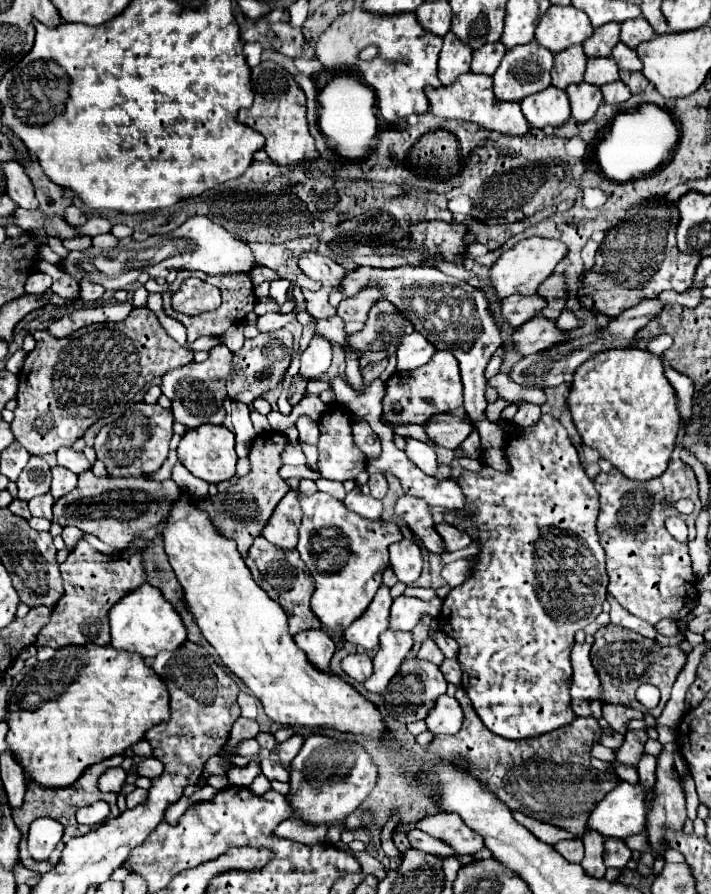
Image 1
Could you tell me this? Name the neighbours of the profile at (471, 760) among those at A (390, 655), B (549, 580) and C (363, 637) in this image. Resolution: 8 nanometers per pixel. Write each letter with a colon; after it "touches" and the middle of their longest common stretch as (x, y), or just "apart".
A: apart
B: touches (502, 736)
C: apart

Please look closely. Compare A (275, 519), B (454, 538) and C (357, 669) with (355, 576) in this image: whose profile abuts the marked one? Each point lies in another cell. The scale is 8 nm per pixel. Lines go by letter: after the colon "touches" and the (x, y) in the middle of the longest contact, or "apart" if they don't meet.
A: touches (301, 519)
B: apart
C: apart

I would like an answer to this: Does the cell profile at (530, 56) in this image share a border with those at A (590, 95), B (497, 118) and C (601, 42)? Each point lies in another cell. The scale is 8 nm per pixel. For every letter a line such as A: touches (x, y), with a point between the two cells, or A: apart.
A: apart
B: touches (497, 97)
C: apart

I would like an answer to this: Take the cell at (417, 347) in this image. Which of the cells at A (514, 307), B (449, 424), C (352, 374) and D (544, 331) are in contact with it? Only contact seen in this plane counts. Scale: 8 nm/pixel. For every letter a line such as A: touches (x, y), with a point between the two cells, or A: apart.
A: apart
B: apart
C: apart
D: apart

